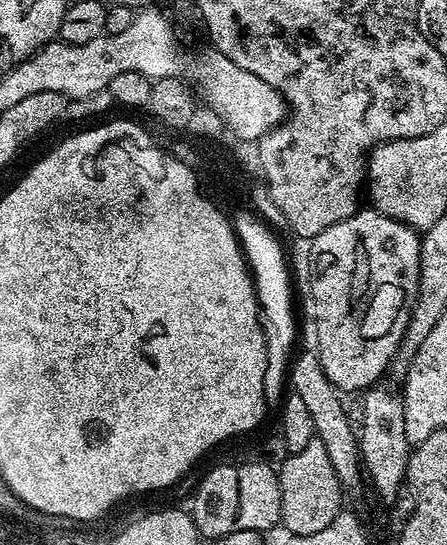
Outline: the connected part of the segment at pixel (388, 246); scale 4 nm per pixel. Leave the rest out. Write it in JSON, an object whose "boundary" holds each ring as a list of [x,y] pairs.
{"boundary":[[[359,209],[355,211],[352,217],[324,229],[315,239],[309,240],[310,247],[310,315],[314,318],[314,339],[318,342],[316,352],[319,357],[320,365],[327,375],[328,381],[339,392],[358,391],[365,392],[367,389],[375,386],[378,379],[387,370],[391,370],[394,356],[397,354],[400,341],[406,332],[406,326],[410,320],[410,308],[412,306],[412,297],[418,293],[418,270],[420,269],[420,235],[413,227],[406,226],[405,223],[389,219],[373,209]]]}

